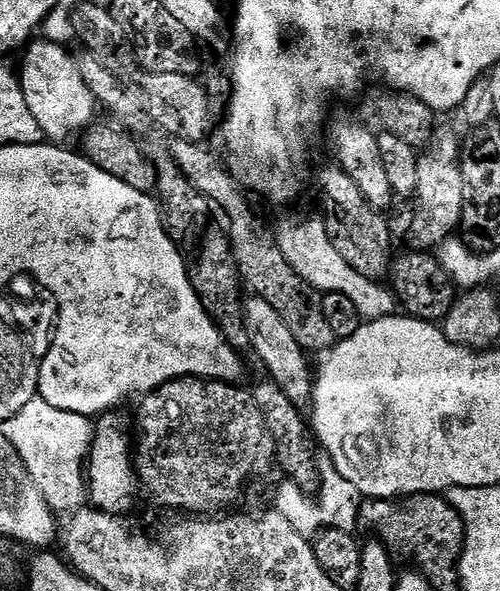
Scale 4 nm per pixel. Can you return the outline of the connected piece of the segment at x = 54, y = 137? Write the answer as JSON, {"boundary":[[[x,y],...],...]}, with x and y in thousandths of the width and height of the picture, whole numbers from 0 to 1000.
{"boundary":[[[62,69],[50,80],[52,93],[44,98],[44,118],[40,117],[40,137],[56,190],[72,196],[72,210],[80,210],[86,228],[108,244],[138,242],[132,240],[138,234],[154,235],[190,205],[188,164],[176,142],[168,142],[168,129],[160,129],[150,93],[140,93],[136,86],[140,85],[98,69]]]}

